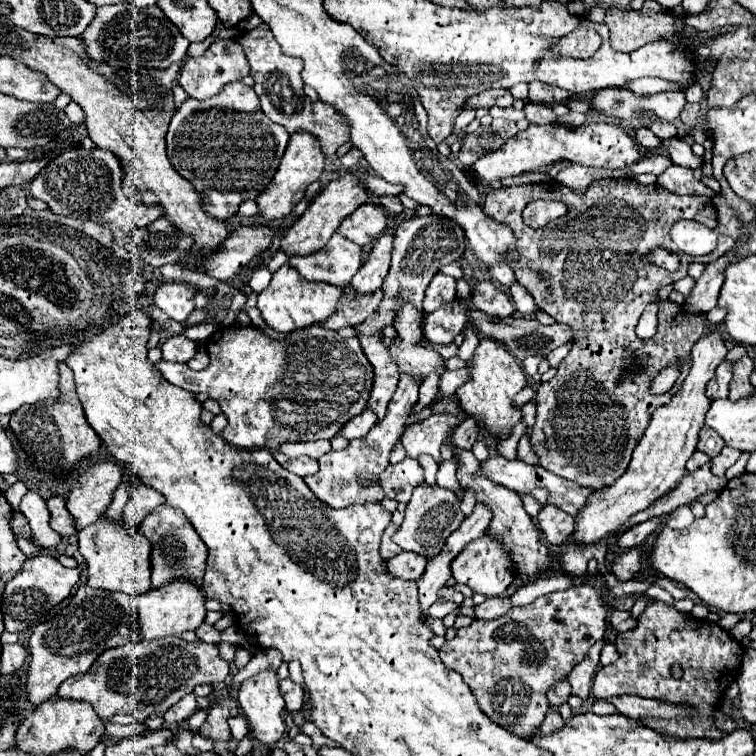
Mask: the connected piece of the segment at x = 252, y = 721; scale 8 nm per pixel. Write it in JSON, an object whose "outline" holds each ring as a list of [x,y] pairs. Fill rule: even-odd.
{"outline":[[[263,671],[247,681],[241,683],[239,693],[237,693],[237,701],[239,701],[239,709],[241,713],[247,717],[247,723],[251,727],[251,737],[261,743],[263,747],[267,747],[265,751],[271,753],[275,743],[283,737],[285,733],[285,721],[283,721],[283,707],[285,701],[279,693],[279,681],[275,677],[275,671]]]}

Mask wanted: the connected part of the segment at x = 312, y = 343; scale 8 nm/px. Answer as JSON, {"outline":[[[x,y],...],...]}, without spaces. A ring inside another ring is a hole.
{"outline":[[[319,325],[307,327],[307,339],[273,339],[255,327],[221,327],[209,337],[209,359],[211,363],[203,371],[189,371],[188,365],[163,359],[157,363],[157,369],[169,383],[193,393],[205,391],[215,399],[229,419],[221,437],[241,449],[277,451],[287,441],[331,439],[349,419],[367,409],[373,389],[373,365],[365,357],[359,339],[343,339],[337,331]]]}

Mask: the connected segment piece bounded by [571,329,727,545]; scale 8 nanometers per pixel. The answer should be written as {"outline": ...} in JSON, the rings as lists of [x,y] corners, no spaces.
{"outline":[[[711,329],[695,341],[691,349],[693,363],[687,379],[683,381],[681,389],[673,395],[673,399],[653,413],[649,427],[643,433],[643,439],[633,451],[633,459],[627,471],[613,485],[601,491],[593,491],[587,503],[583,505],[583,509],[577,513],[575,531],[571,537],[575,543],[579,545],[599,543],[603,537],[611,535],[621,525],[625,525],[629,517],[633,517],[639,511],[645,511],[657,499],[665,497],[685,477],[687,473],[685,463],[695,453],[697,433],[705,423],[705,413],[711,403],[705,395],[705,385],[709,383],[709,379],[713,377],[717,365],[725,359],[725,355],[727,355],[727,347],[719,329]]]}

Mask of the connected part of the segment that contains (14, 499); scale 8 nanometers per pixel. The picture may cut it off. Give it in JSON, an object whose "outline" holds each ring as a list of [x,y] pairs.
{"outline":[[[17,481],[15,485],[9,485],[7,487],[7,491],[5,491],[5,497],[7,497],[7,501],[11,503],[11,507],[17,511],[19,509],[19,501],[21,501],[21,497],[27,493],[29,489],[27,489],[27,485],[23,483],[23,481]]]}

